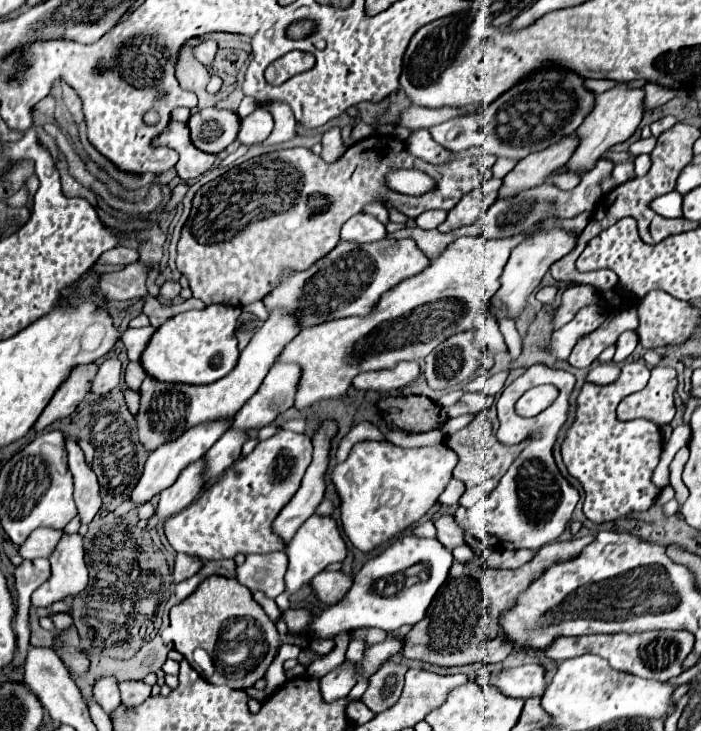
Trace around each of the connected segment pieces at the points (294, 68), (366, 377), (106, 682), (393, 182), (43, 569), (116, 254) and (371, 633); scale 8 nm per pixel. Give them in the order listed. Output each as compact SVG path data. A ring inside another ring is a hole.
M290 51L284 57L270 63L264 77L266 77L266 83L270 83L270 85L282 85L290 77L294 77L302 71L308 71L312 67L314 67L314 57L310 53Z
M412 361L408 363L398 363L392 369L384 369L384 371L370 371L370 373L360 373L354 377L352 387L356 389L372 389L372 391L382 391L388 393L392 389L400 389L408 383L412 383L418 377L420 367Z
M102 677L94 683L92 695L96 703L106 711L112 713L120 705L120 691L118 691L118 681L114 677Z
M390 169L386 173L386 187L394 193L418 196L432 191L436 181L418 169Z
M34 559L34 561L22 561L16 571L14 571L14 579L16 579L16 593L18 593L18 615L24 619L24 615L28 617L28 609L30 609L30 595L34 593L34 589L38 589L46 579L50 577L50 563L48 559Z
M122 247L122 249L118 249L118 251L106 251L102 257L100 257L100 261L98 263L112 263L112 265L130 265L130 263L134 263L134 261L138 261L140 259L140 253L136 251L136 249L130 249L130 247Z
M358 629L356 633L366 637L366 645L374 645L374 643L380 643L380 641L388 639L388 637L386 637L386 633L384 633L384 631L380 631L380 629Z

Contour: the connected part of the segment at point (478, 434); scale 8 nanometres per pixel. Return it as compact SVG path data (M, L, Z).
M478 413L478 419L474 419L470 425L466 425L464 429L456 431L454 435L444 439L444 445L450 447L456 455L458 455L458 463L454 467L454 477L460 479L466 485L464 495L460 497L460 505L462 507L472 507L478 501L482 501L490 491L496 489L498 481L502 479L502 475L506 473L506 469L512 465L512 461L520 455L522 449L526 446L530 439L526 439L522 443L513 446L502 445L492 429L490 429L490 421L486 417L486 413Z

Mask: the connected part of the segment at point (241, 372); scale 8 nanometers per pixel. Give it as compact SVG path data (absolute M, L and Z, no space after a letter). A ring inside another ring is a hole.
M276 309L274 313L270 313L266 323L254 333L246 349L240 353L238 365L220 381L210 385L168 385L160 381L150 381L150 377L146 377L140 389L142 403L136 417L140 443L148 451L154 451L156 447L180 437L186 429L194 425L234 417L238 409L258 391L268 369L280 357L284 345L288 345L298 333L300 333L298 321L294 321L290 313L286 313L284 309Z

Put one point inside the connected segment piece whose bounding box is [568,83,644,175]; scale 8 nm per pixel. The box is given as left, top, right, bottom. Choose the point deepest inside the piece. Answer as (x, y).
(617, 113)

